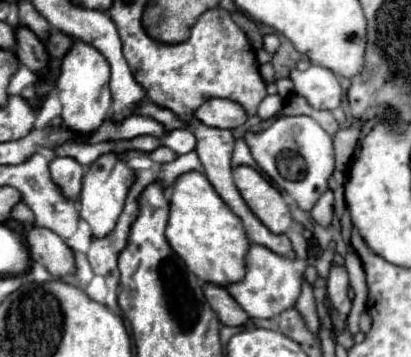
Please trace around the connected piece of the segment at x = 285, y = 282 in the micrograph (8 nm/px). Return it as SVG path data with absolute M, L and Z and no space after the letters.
M253 244L247 254L245 280L231 284L227 290L251 318L275 318L295 306L301 294L301 286L305 282L305 268L309 264L309 260L303 260L299 256L281 256L265 246Z

